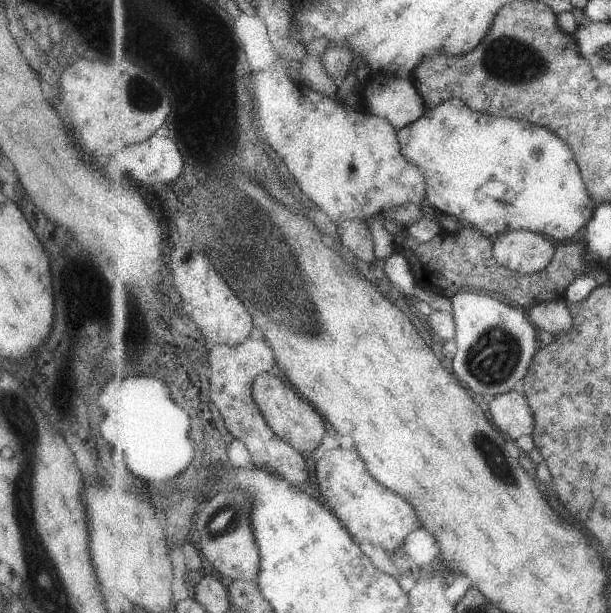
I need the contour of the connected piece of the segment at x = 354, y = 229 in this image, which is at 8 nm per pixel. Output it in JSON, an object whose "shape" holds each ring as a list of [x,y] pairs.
{"shape":[[[351,219],[351,221],[345,221],[337,225],[337,227],[341,231],[343,245],[351,255],[367,263],[377,262],[373,237],[371,237],[371,231],[369,231],[365,221],[359,221],[359,219],[353,221]]]}

